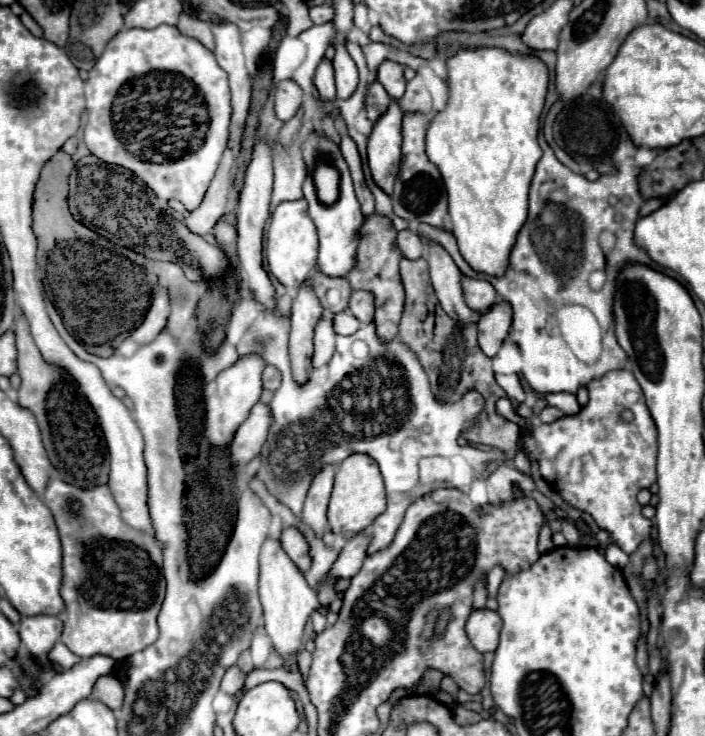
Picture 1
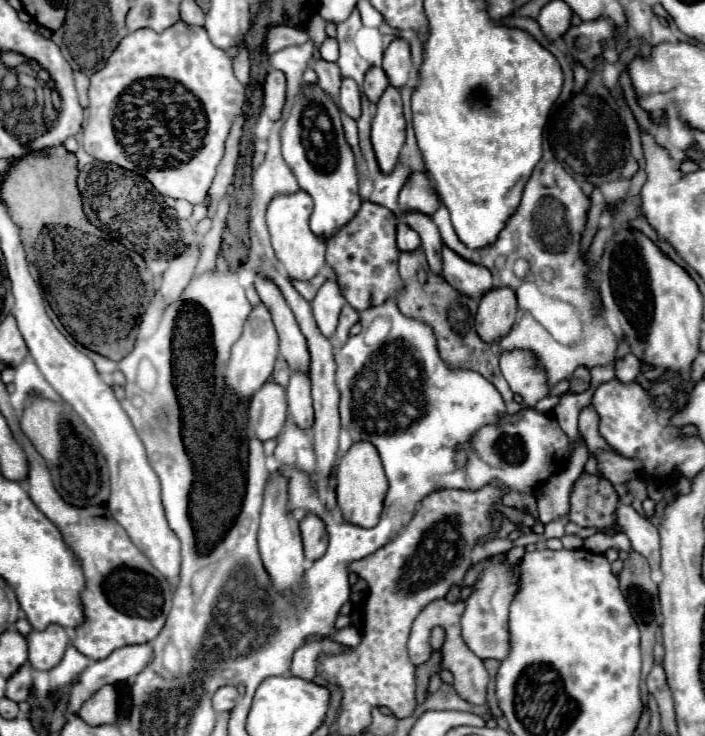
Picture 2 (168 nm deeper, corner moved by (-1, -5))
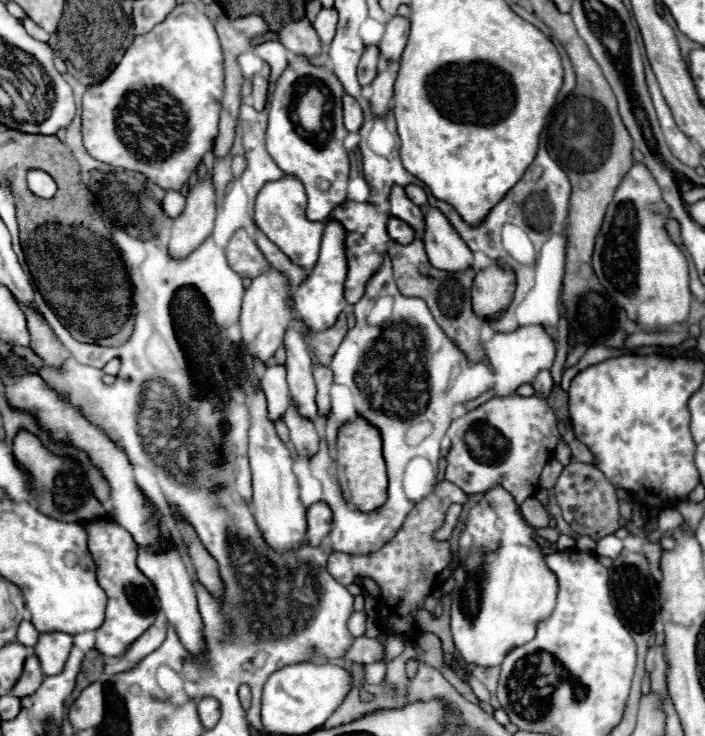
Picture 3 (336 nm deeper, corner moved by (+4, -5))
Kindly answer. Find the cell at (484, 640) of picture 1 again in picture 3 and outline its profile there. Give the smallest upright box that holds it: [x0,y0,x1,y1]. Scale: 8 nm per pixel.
[451,486,557,666]

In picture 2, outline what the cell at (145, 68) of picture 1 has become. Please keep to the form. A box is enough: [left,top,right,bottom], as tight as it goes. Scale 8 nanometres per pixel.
[84,20,244,204]

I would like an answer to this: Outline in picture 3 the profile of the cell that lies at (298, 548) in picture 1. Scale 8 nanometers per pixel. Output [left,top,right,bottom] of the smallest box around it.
[307,502,331,546]

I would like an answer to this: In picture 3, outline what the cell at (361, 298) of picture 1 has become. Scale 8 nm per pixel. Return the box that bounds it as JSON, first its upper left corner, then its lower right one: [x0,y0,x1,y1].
[305,312,347,366]

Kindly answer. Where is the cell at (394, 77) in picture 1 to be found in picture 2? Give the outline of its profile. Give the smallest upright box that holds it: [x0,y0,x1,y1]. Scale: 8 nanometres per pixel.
[382,38,412,88]

